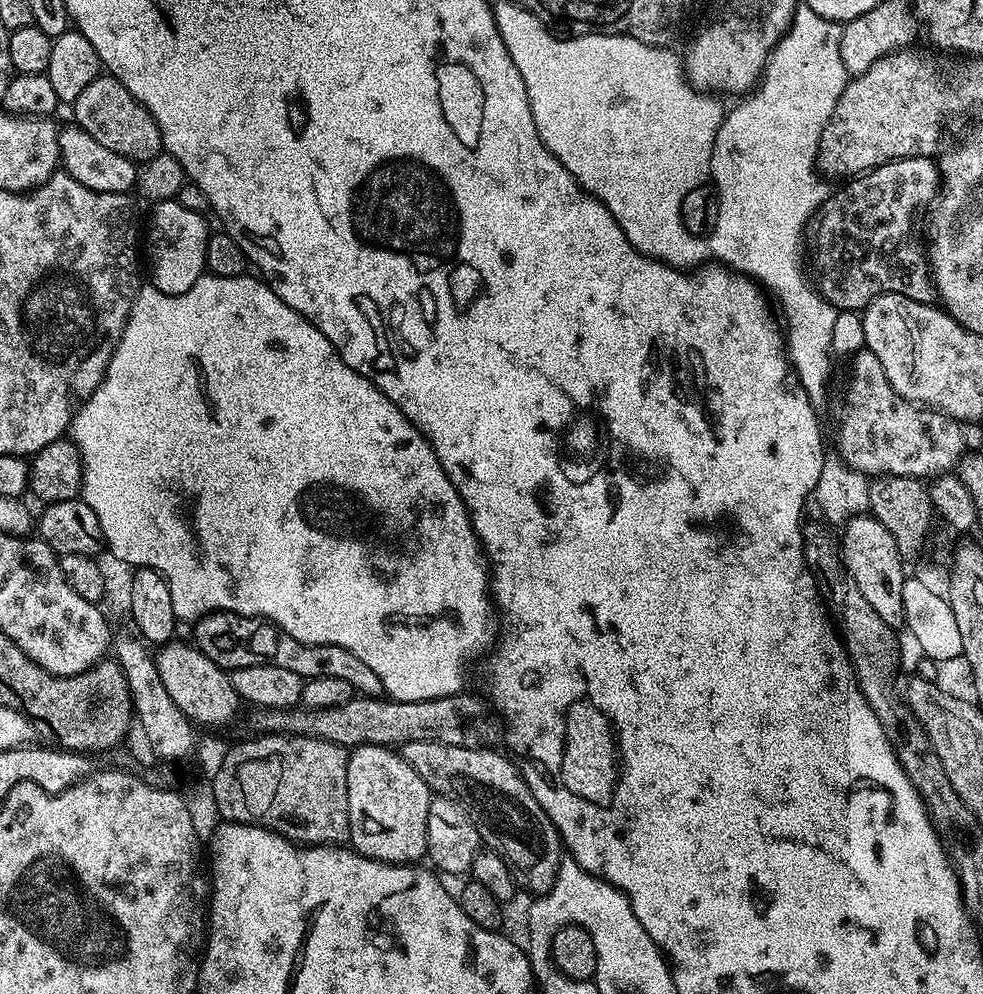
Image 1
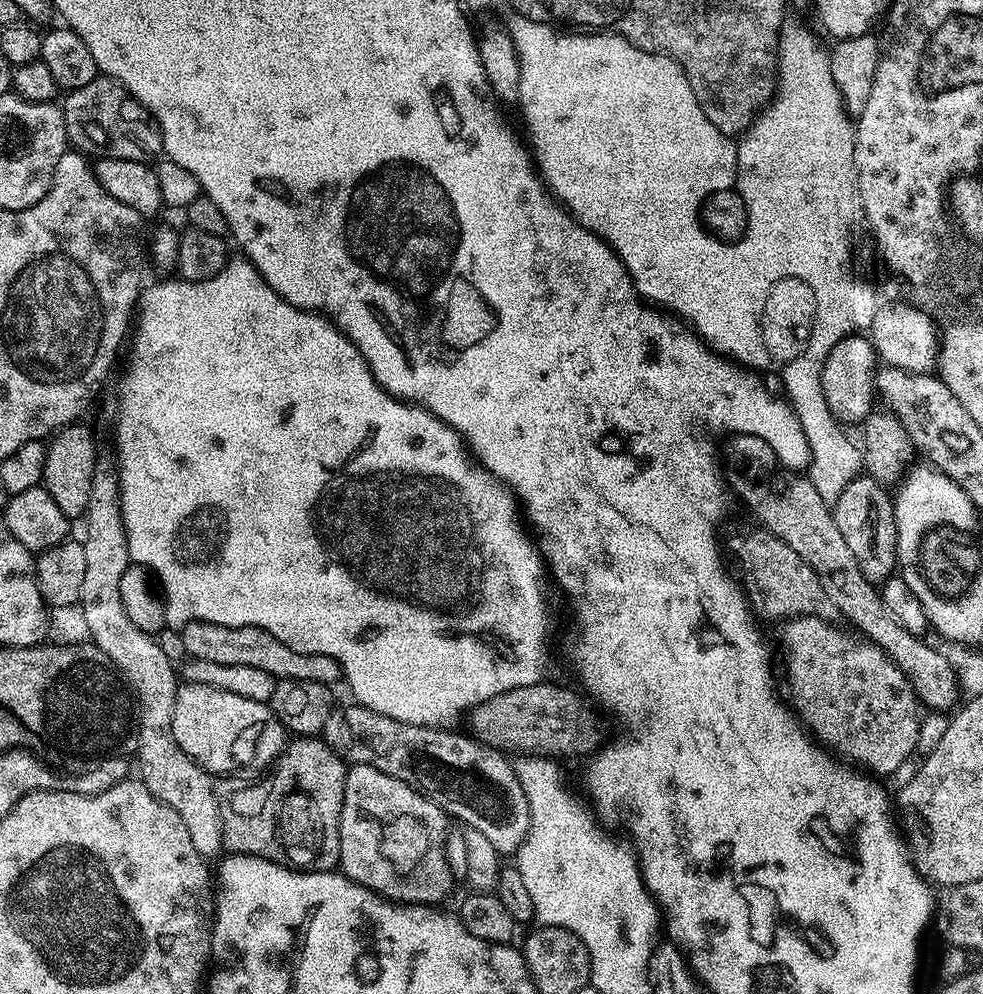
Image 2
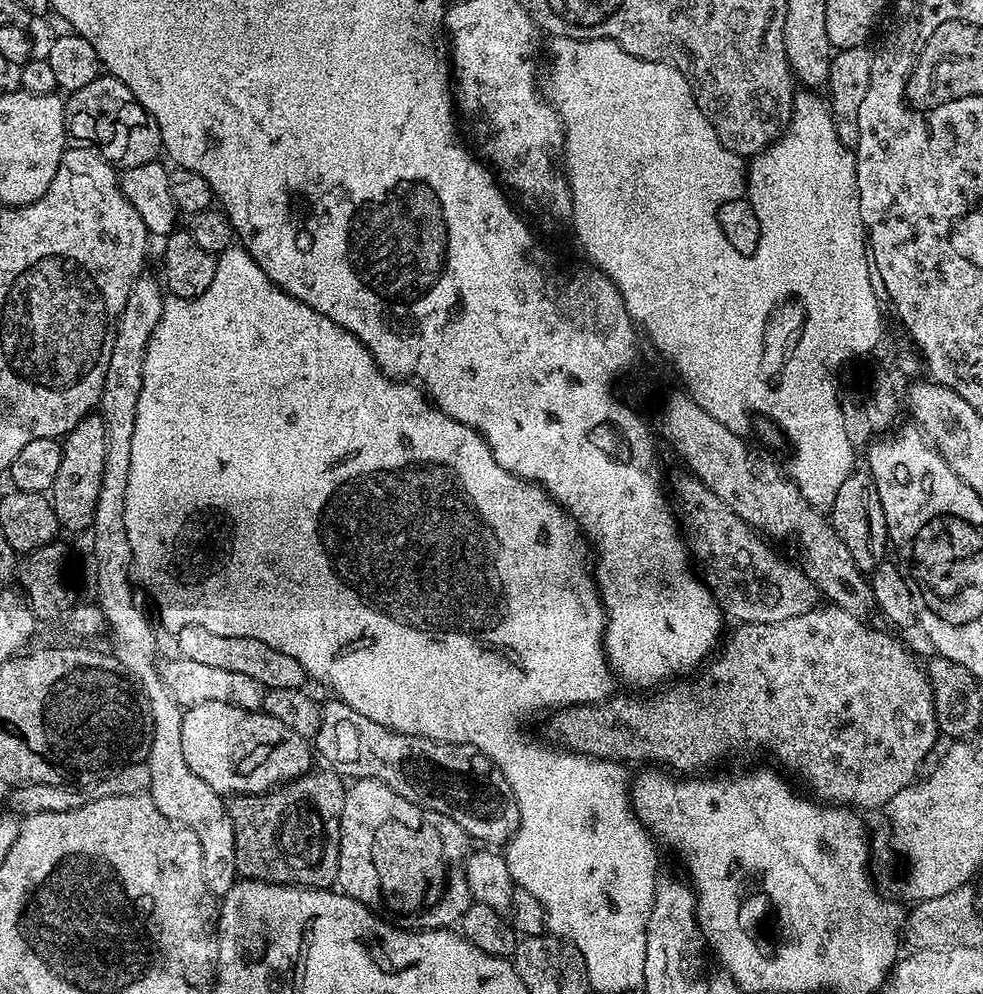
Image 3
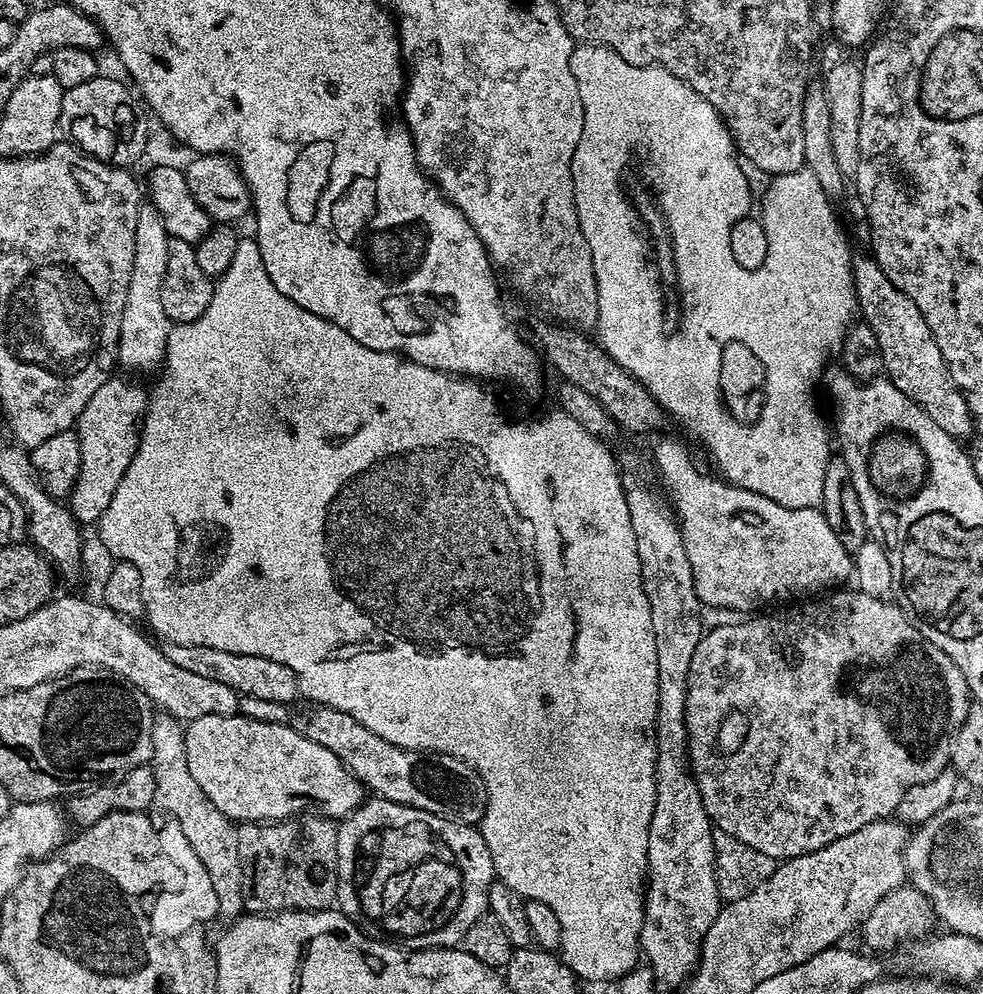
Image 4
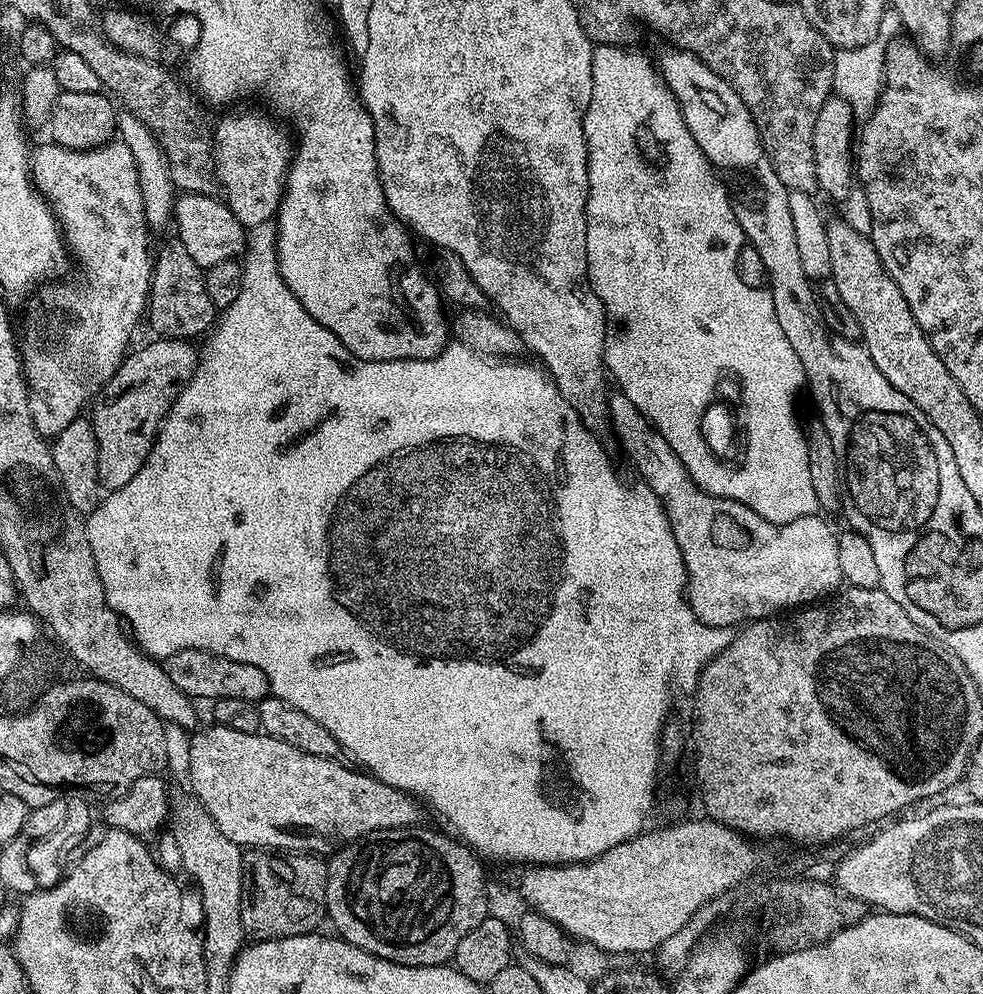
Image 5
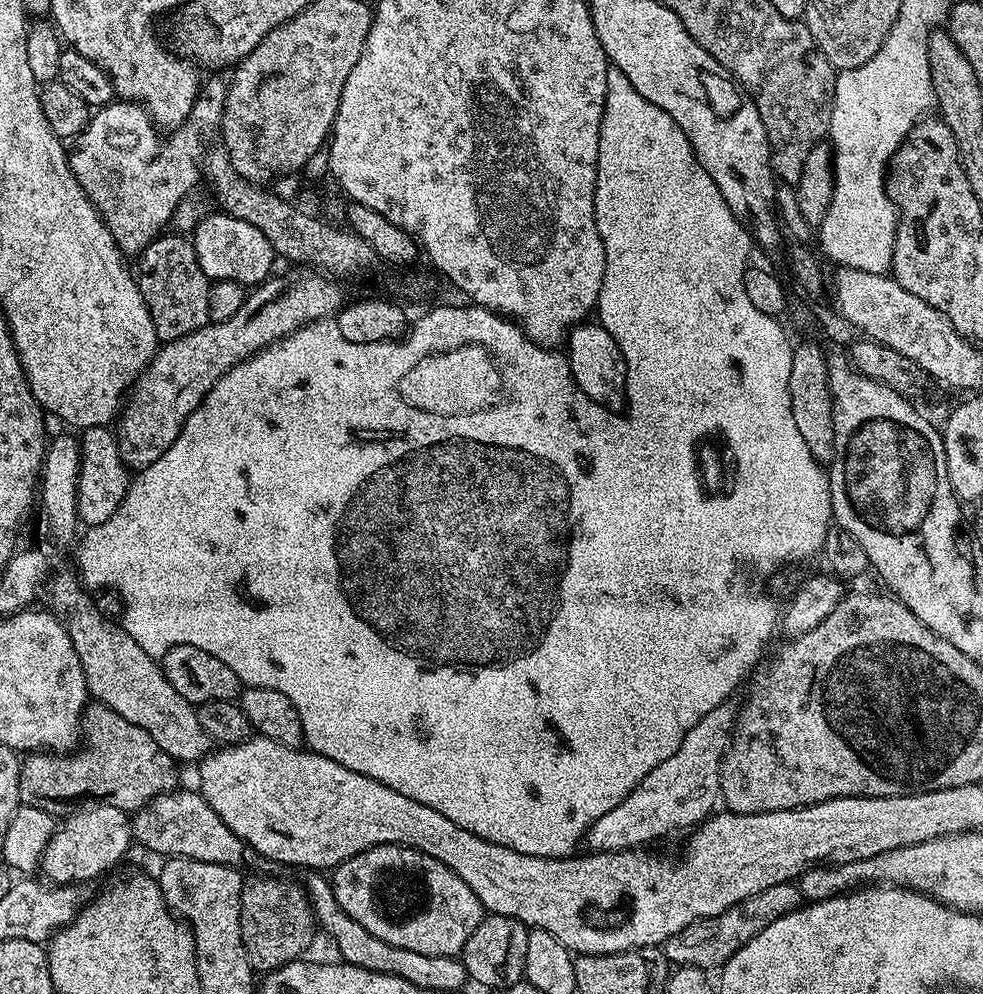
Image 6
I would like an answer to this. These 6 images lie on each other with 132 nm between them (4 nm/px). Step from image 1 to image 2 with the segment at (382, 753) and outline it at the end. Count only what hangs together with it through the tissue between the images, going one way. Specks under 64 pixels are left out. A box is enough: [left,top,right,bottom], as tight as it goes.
[339,764,454,905]

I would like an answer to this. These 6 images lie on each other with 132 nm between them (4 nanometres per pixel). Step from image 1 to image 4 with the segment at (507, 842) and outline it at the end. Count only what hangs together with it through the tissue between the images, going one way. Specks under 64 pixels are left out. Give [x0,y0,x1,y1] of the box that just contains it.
[290,704,488,826]

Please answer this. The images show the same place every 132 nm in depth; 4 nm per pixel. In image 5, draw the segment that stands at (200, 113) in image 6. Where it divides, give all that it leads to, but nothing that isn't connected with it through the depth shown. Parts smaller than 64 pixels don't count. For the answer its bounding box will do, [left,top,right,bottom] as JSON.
[22,138,154,438]

